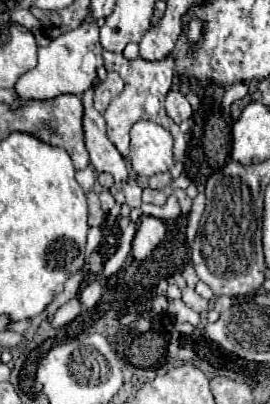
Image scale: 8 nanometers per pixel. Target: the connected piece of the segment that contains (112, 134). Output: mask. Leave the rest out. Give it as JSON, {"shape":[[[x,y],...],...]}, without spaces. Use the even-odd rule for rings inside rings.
{"shape":[[[105,51],[103,59],[105,59],[105,69],[117,71],[125,81],[125,89],[121,91],[121,95],[117,95],[103,113],[105,121],[107,121],[107,137],[117,147],[117,151],[127,159],[127,155],[129,155],[129,129],[139,119],[153,119],[173,135],[175,157],[177,157],[177,153],[183,155],[185,153],[183,133],[179,131],[179,125],[165,113],[165,107],[163,107],[165,105],[165,95],[169,93],[169,89],[173,85],[173,65],[175,65],[173,57],[167,55],[165,59],[159,59],[159,61],[145,61],[145,59],[137,57],[137,59],[127,61],[127,57],[123,53]]]}

